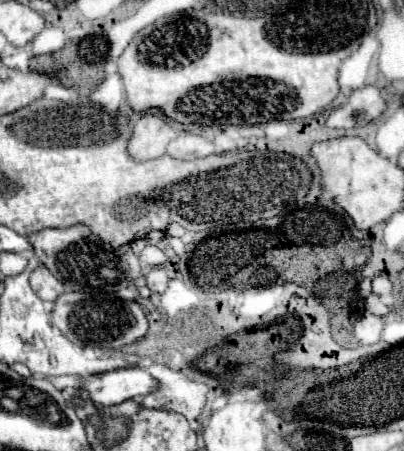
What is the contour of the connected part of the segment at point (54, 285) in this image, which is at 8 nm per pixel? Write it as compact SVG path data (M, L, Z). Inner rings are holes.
M39 266L39 268L31 274L29 282L31 282L33 290L37 292L37 296L39 296L41 300L49 300L49 302L55 302L55 300L63 294L63 290L65 290L65 286L63 286L45 266Z

